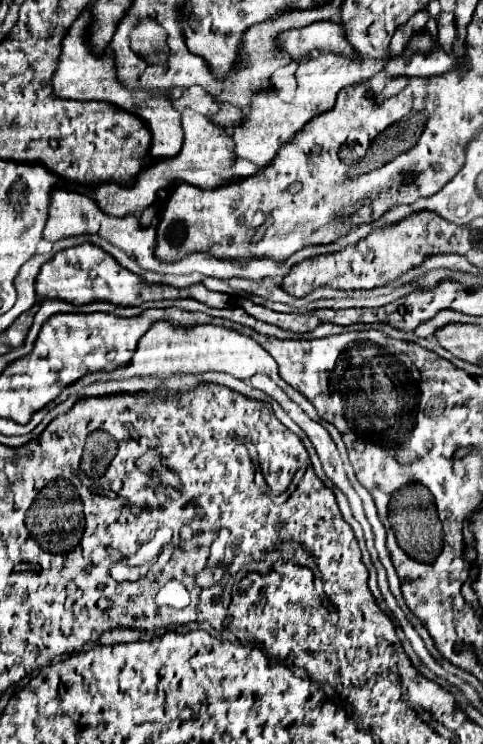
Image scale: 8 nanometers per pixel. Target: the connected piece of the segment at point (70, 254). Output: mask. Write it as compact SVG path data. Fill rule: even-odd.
M86 242L86 244L58 252L50 262L46 262L40 268L40 274L36 278L36 294L38 298L42 296L60 298L72 304L88 304L94 300L104 300L104 302L122 304L122 306L138 306L144 302L140 296L138 284L140 284L140 278L134 272L120 266L110 254L102 252L102 248ZM92 270L96 270L96 278L90 276Z

